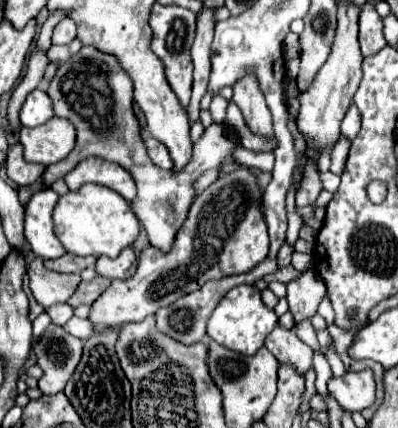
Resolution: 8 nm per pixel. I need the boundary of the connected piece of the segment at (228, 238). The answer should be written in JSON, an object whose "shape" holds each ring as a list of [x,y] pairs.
{"shape":[[[233,171],[231,175],[221,175],[211,187],[197,195],[195,203],[189,209],[189,215],[183,227],[177,231],[175,241],[169,251],[161,251],[153,245],[147,245],[139,255],[137,271],[131,279],[115,279],[107,291],[93,303],[93,311],[89,319],[95,323],[95,331],[103,327],[121,327],[129,321],[143,321],[147,315],[155,313],[169,303],[175,303],[179,297],[201,289],[211,279],[221,279],[225,275],[249,273],[255,265],[259,265],[269,251],[267,239],[267,225],[265,219],[259,215],[259,185],[255,185],[255,177],[249,171]]]}

